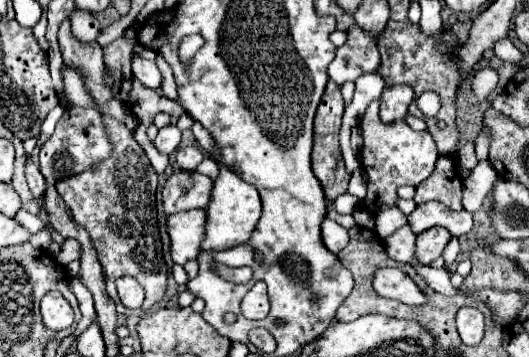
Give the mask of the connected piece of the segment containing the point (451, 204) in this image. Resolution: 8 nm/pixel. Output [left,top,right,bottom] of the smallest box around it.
[414,158,462,210]

